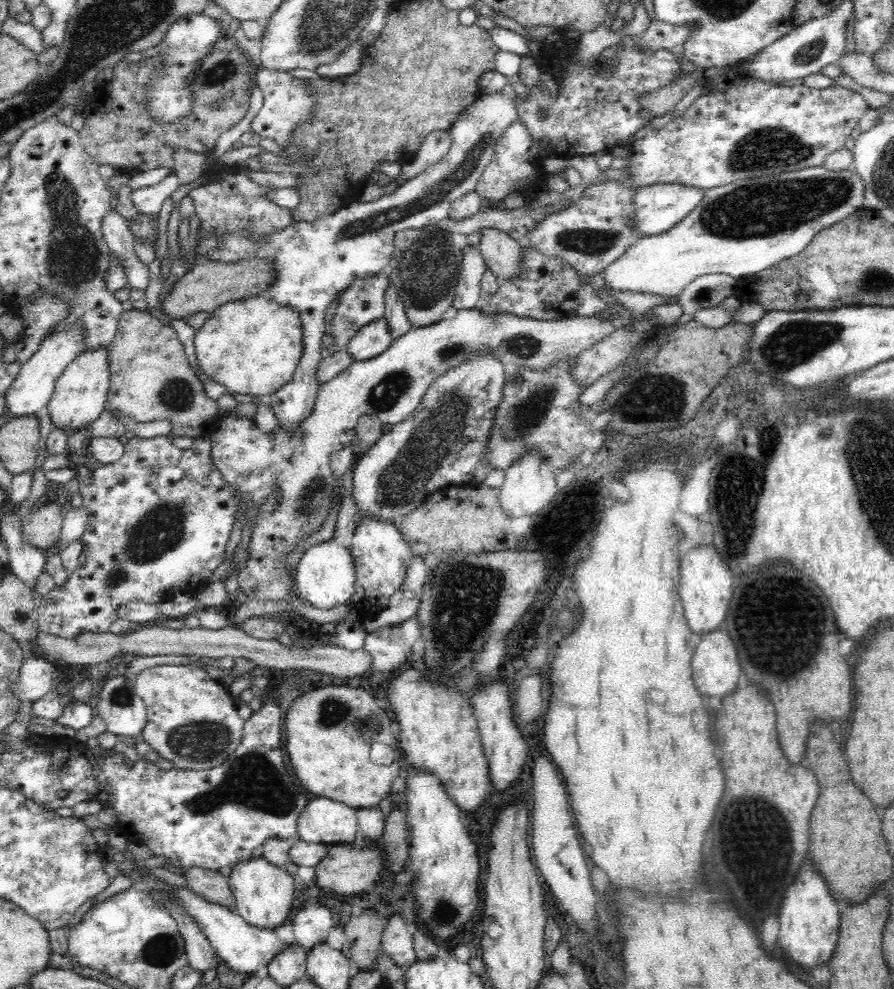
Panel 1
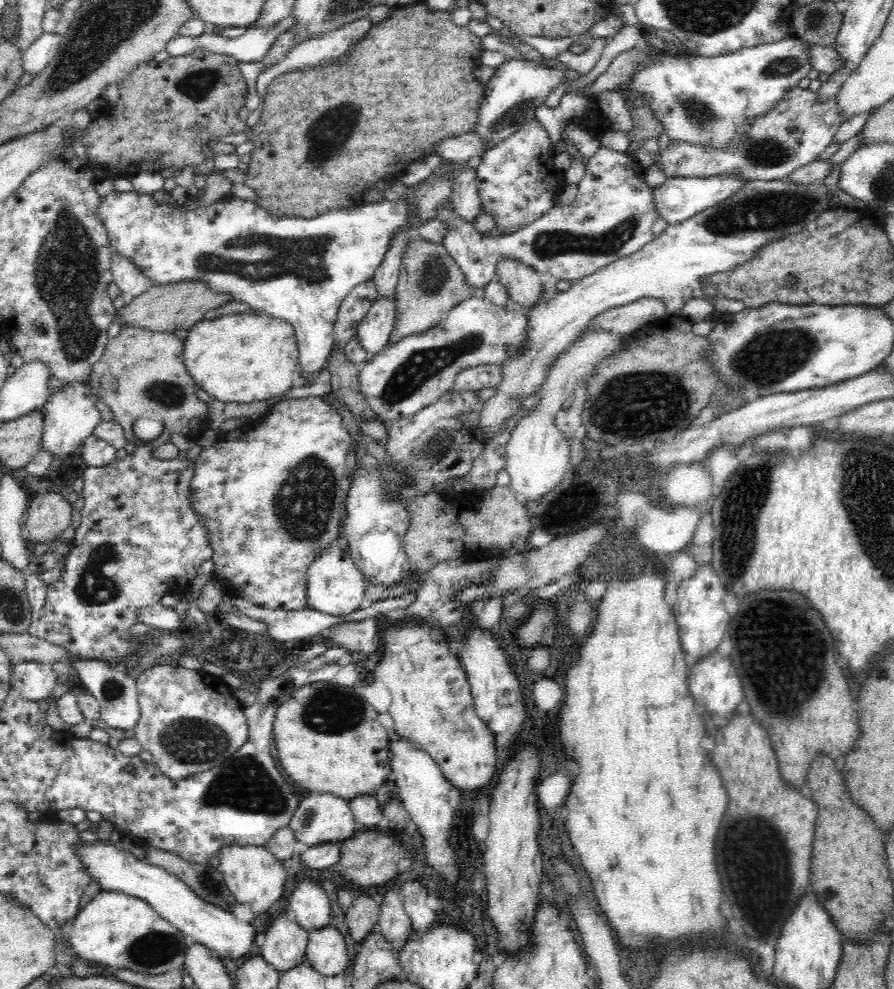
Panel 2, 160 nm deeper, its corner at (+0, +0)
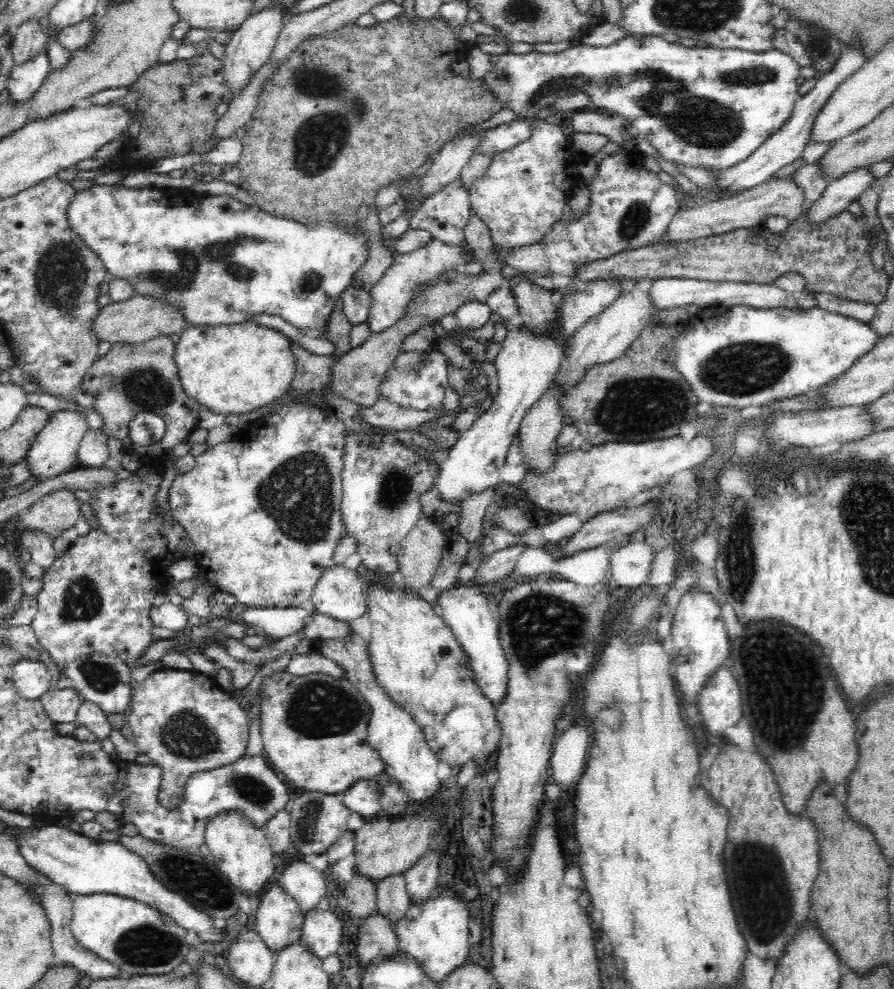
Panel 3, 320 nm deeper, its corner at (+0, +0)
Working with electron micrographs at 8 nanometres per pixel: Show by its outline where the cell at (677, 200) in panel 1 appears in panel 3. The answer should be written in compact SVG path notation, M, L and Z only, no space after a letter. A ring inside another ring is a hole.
M843 44L840 58L835 62L834 68L829 73L822 74L815 81L815 85L805 95L799 97L794 105L792 114L782 124L780 130L770 135L770 138L767 138L748 158L736 164L734 168L721 170L720 179L716 182L717 186L721 187L722 190L735 193L736 190L743 191L749 187L758 186L758 184L768 181L782 167L792 164L796 158L800 158L806 142L810 140L810 130L812 130L814 118L818 116L820 108L826 104L826 100L836 90L836 86L844 78L854 74L854 71L858 70L865 61L862 54L860 54L860 50L856 50L852 46L844 47Z

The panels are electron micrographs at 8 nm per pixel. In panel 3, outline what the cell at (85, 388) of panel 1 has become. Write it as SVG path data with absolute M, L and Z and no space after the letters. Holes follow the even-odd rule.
M56 412L50 415L50 421L36 435L31 442L30 449L24 459L30 469L28 479L34 478L37 482L54 478L63 472L68 472L77 460L77 451L85 433L89 430L86 420L76 412Z

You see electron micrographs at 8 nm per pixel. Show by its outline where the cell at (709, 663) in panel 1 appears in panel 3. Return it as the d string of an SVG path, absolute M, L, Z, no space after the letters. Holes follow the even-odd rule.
M724 664L715 670L715 673L708 678L704 688L699 692L698 709L702 714L703 722L708 727L712 736L723 738L728 728L736 726L742 716L742 688L732 677L732 672L728 671Z

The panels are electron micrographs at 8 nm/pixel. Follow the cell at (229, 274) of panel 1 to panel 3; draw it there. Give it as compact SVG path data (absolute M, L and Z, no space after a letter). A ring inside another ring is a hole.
M132 295L128 300L109 303L100 308L96 317L92 318L92 331L98 337L98 342L108 342L110 346L116 343L143 343L183 329L186 329L184 315L176 309L176 306L144 295Z

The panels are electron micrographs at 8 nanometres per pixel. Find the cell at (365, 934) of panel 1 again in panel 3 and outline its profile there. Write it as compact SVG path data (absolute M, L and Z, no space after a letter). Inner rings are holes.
M354 865L352 880L341 895L350 923L377 914L376 888L376 882L360 875Z

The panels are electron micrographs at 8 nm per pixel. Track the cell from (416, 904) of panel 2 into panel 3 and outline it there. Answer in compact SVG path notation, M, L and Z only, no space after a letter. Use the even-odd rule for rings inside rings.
M429 848L429 850L412 866L404 872L405 882L407 883L407 891L410 895L411 902L420 904L424 902L426 898L438 894L436 888L438 888L440 882L438 879L438 872L440 866L440 852L434 850L434 848Z

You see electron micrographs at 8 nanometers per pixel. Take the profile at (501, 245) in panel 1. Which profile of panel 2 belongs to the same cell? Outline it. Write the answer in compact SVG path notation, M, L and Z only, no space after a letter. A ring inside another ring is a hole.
M500 258L495 272L498 273L499 281L506 287L509 298L522 309L530 312L540 303L543 288L538 273L531 266L520 261Z

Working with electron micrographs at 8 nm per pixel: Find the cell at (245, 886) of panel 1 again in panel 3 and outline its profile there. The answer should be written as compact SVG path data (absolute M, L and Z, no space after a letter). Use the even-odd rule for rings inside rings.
M232 810L219 817L210 818L204 826L204 843L208 845L209 857L214 860L221 872L238 890L244 890L250 896L260 896L266 889L266 882L274 872L274 864L270 864L272 848L262 828L252 825L243 812Z

